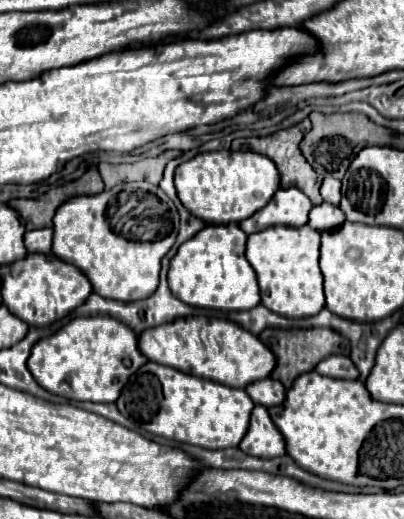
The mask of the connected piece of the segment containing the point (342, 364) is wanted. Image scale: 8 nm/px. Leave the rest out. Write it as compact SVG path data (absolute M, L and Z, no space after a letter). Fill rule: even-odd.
M328 356L318 366L316 372L330 378L342 378L342 380L356 380L360 378L358 368L348 356Z

